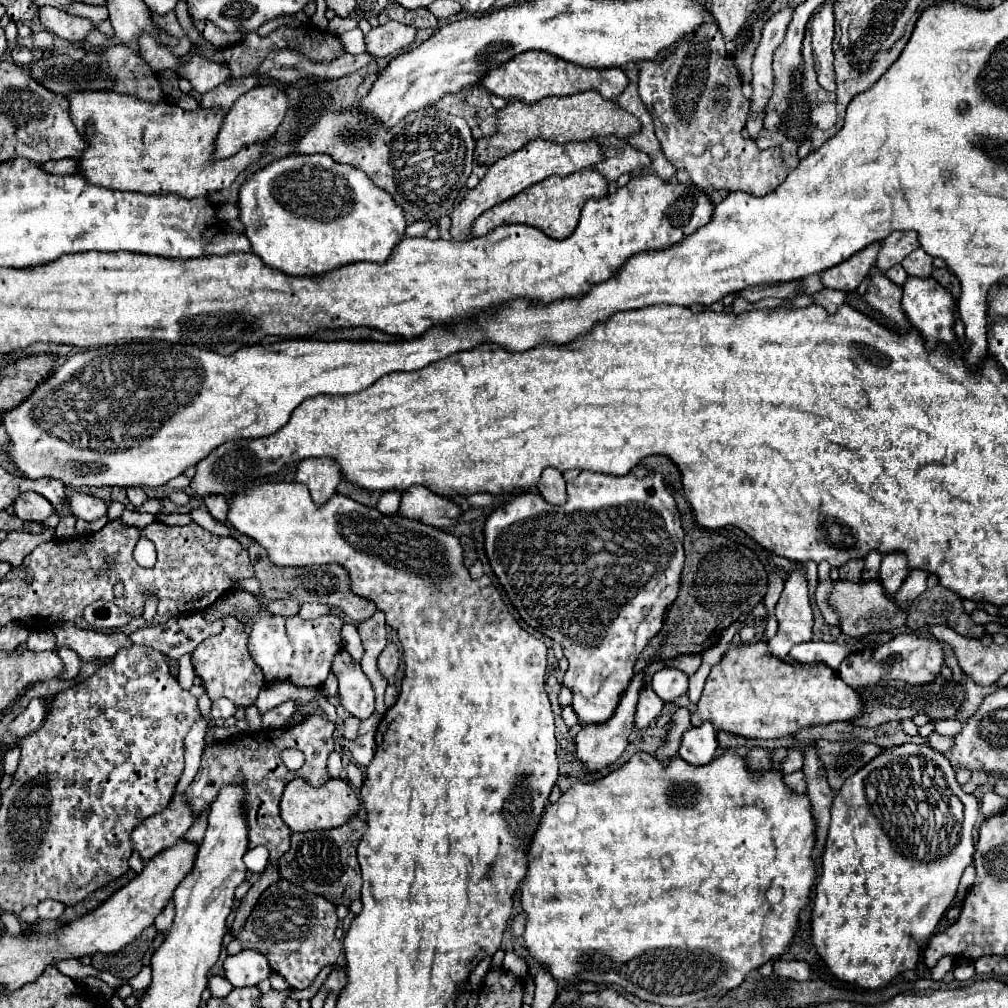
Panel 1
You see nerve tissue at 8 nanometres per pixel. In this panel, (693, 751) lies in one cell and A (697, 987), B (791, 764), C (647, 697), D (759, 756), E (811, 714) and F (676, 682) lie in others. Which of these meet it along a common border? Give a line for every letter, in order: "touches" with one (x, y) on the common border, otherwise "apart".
A: touches (693, 764)
B: apart
C: apart
D: apart
E: touches (708, 722)
F: apart

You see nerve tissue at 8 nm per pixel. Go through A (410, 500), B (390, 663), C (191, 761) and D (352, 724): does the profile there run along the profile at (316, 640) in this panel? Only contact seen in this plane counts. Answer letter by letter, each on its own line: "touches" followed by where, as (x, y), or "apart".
A: apart
B: apart
C: apart
D: apart

